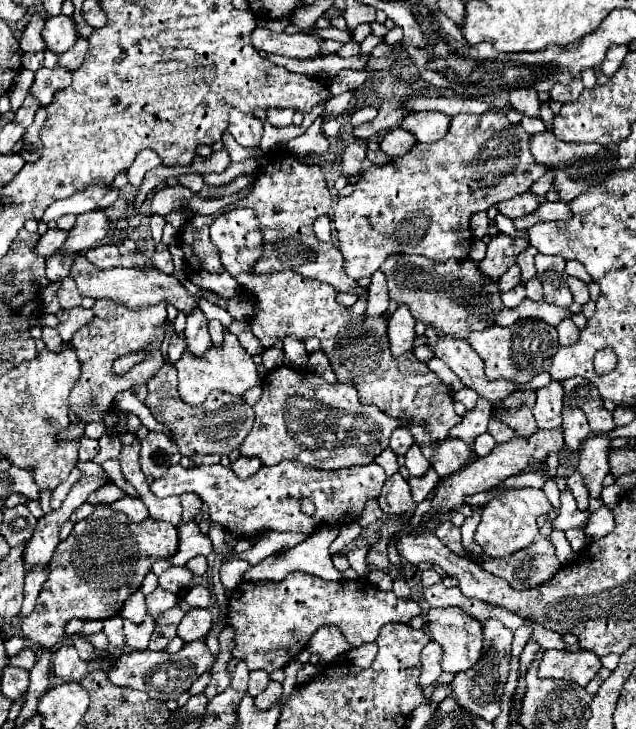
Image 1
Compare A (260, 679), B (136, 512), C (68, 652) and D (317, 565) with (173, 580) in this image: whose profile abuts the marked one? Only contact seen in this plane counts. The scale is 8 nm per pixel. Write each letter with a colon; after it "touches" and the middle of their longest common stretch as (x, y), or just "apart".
A: apart
B: apart
C: apart
D: apart

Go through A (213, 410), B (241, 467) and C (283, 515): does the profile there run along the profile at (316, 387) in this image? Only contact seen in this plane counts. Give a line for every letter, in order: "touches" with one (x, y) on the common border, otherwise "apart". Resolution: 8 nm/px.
A: touches (251, 427)
B: touches (253, 456)
C: touches (317, 467)

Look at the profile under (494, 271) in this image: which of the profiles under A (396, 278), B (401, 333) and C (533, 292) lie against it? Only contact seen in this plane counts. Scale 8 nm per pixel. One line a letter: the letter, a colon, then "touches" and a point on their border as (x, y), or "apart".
A: touches (483, 274)
B: apart
C: apart

